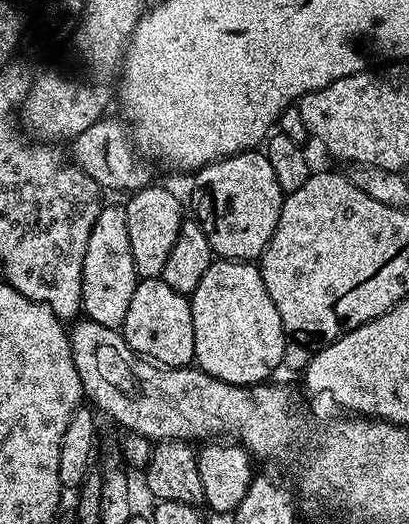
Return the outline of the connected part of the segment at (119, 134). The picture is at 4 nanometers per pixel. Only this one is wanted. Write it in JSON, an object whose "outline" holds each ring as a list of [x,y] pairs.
{"outline":[[[103,119],[92,123],[88,131],[80,131],[80,135],[76,135],[73,141],[69,142],[69,156],[73,164],[77,165],[80,171],[84,171],[84,175],[91,177],[96,184],[101,185],[103,190],[144,189],[155,180],[154,173],[150,170],[151,162],[138,152],[131,130],[121,120],[118,121]]]}

